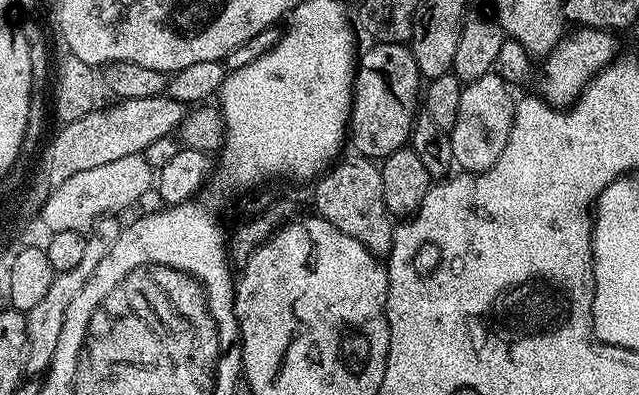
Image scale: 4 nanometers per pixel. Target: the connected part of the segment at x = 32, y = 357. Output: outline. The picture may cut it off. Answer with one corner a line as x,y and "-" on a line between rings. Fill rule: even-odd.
103,215
90,227
85,235
85,254
82,255
81,262
74,269
58,272
53,285
49,285
45,298
25,313
27,317
26,374
28,376
42,376
51,366
53,353
57,353
57,340
61,337
61,328
65,325
65,313
69,313
69,305
73,305
77,293
81,293
81,289
85,289
85,281
89,281
89,277
93,277
93,269
97,269
97,265
101,265
105,253
109,253
109,249
113,249
121,230
121,223
118,223
117,220
115,215

